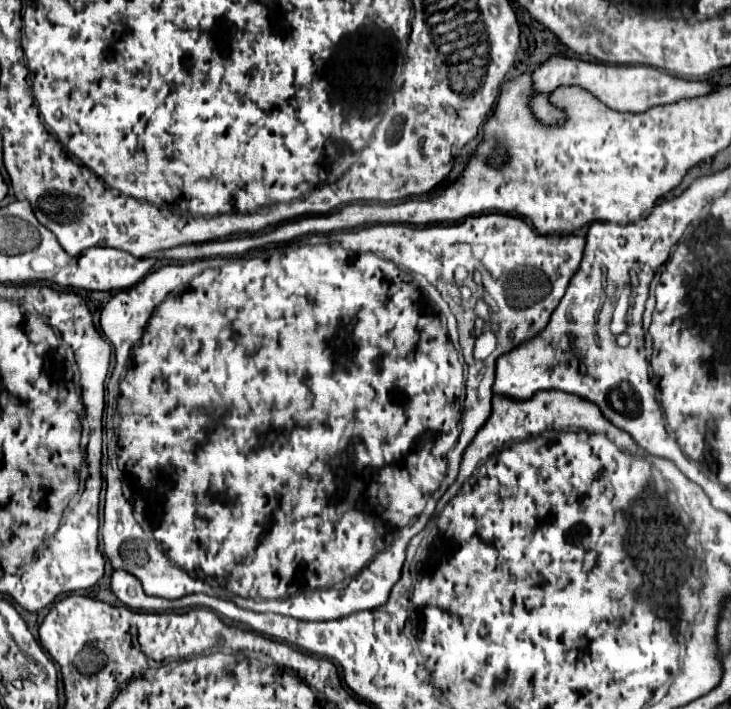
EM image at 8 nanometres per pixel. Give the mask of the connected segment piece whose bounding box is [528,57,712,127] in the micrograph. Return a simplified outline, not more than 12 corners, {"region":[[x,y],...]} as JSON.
{"region":[[552,57],[534,71],[532,115],[560,127],[550,101],[578,85],[614,111],[706,95],[708,83],[652,67],[610,67]]}

